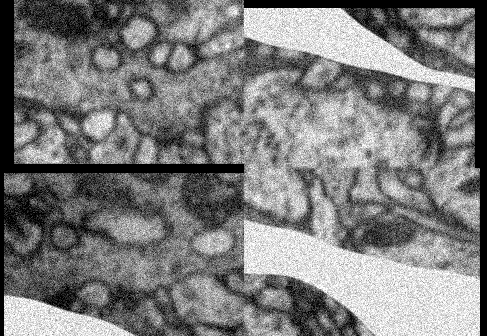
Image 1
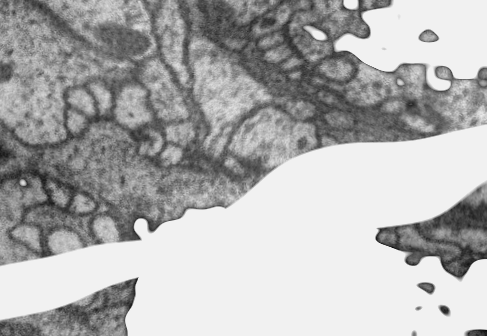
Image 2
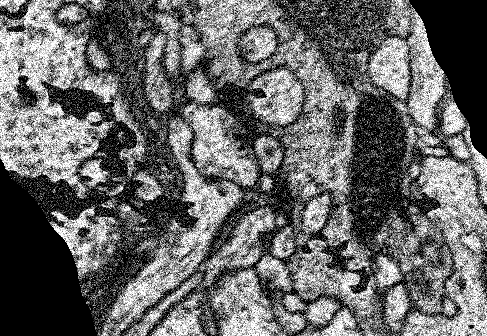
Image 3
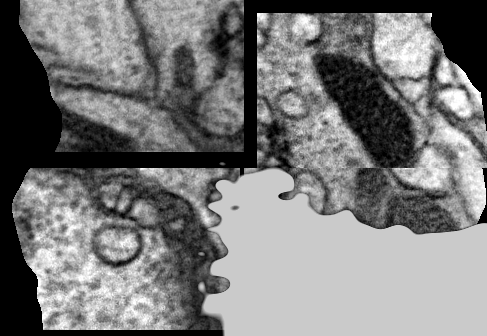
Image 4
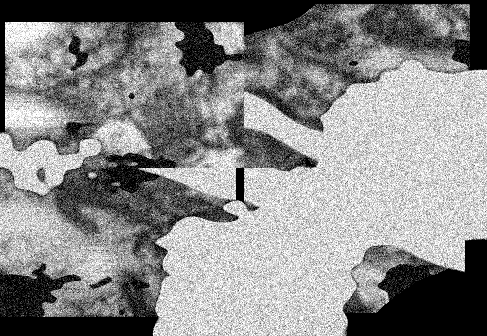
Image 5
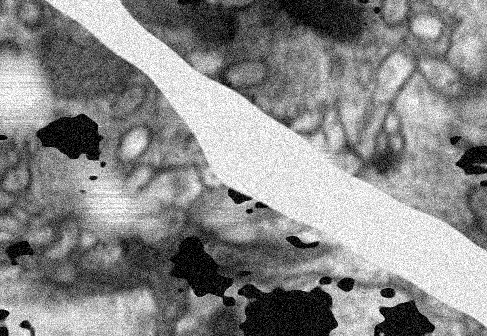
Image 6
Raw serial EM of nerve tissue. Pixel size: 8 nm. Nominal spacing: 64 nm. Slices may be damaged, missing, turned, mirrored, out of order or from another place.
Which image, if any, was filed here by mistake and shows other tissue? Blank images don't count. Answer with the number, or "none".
5

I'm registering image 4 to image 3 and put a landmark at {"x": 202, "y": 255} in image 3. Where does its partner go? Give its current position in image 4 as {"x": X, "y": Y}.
{"x": 173, "y": 115}

